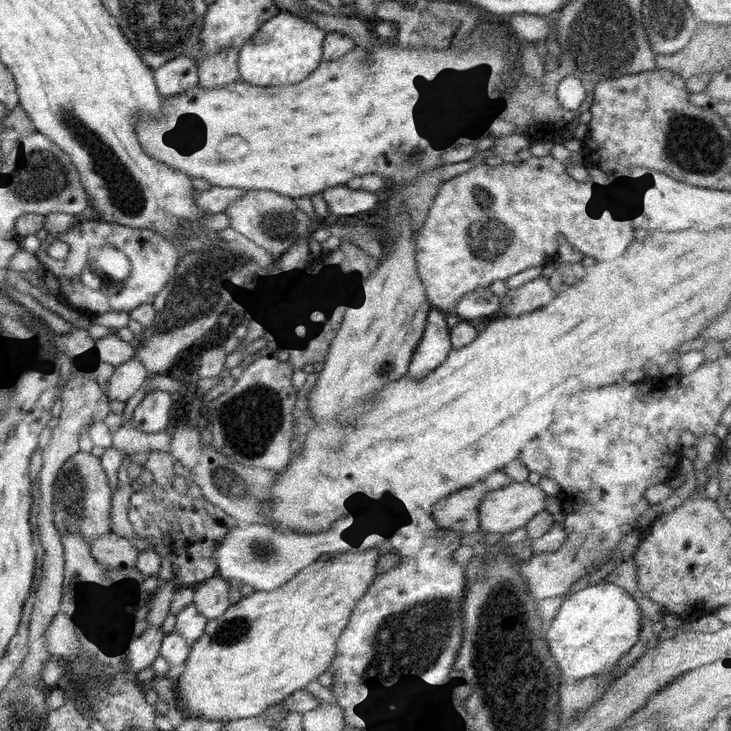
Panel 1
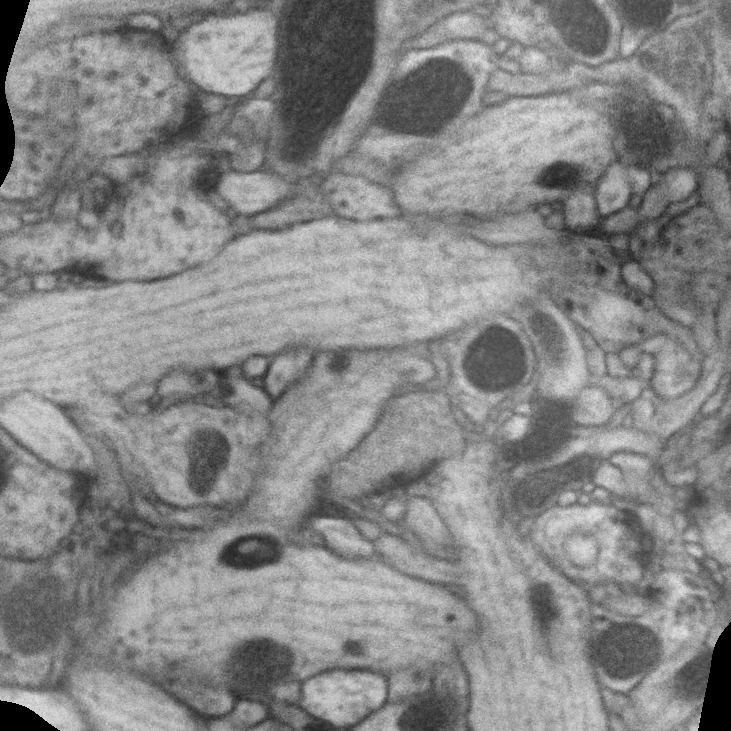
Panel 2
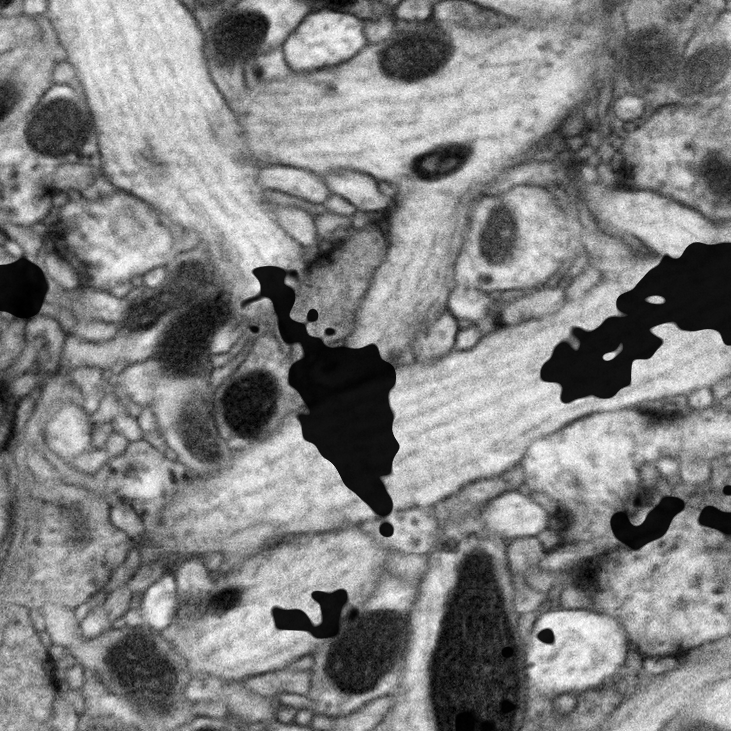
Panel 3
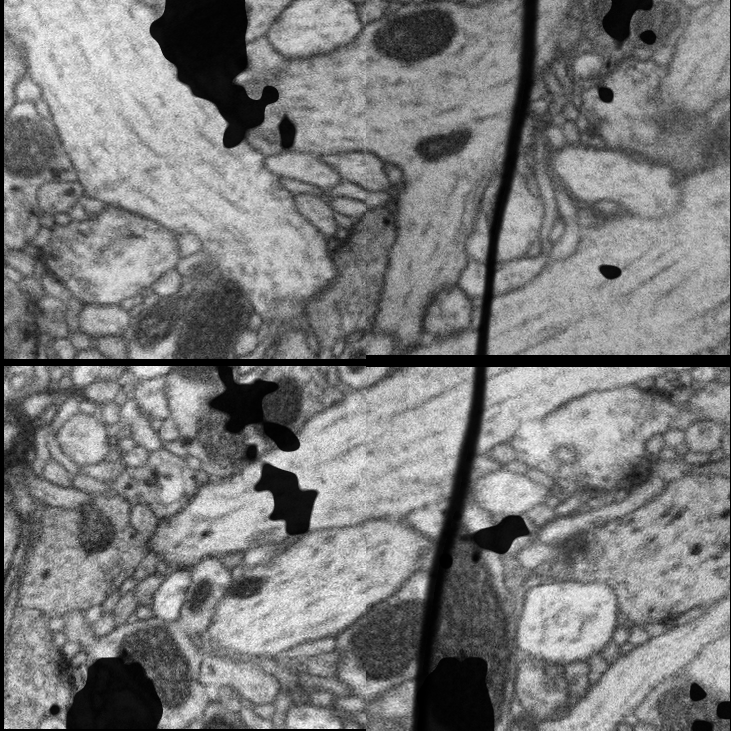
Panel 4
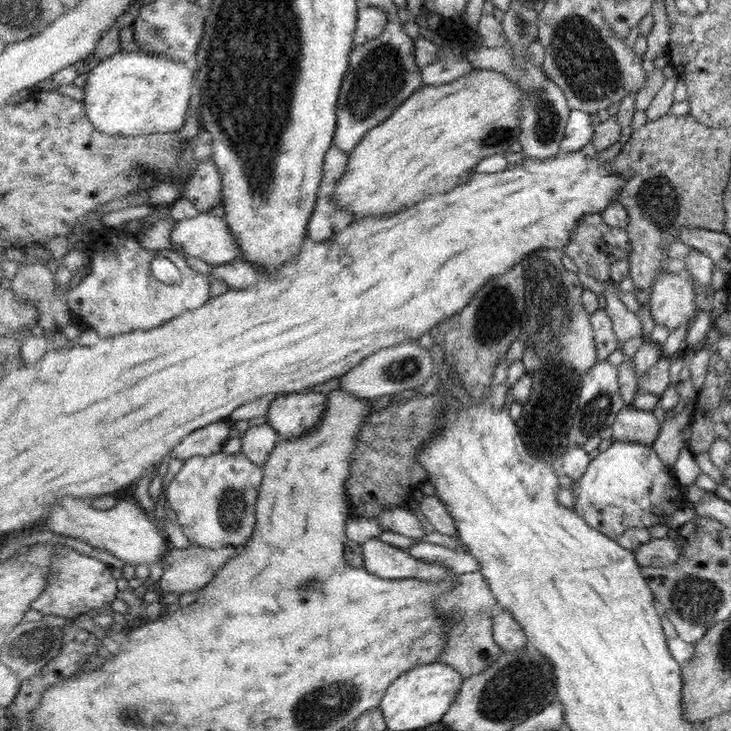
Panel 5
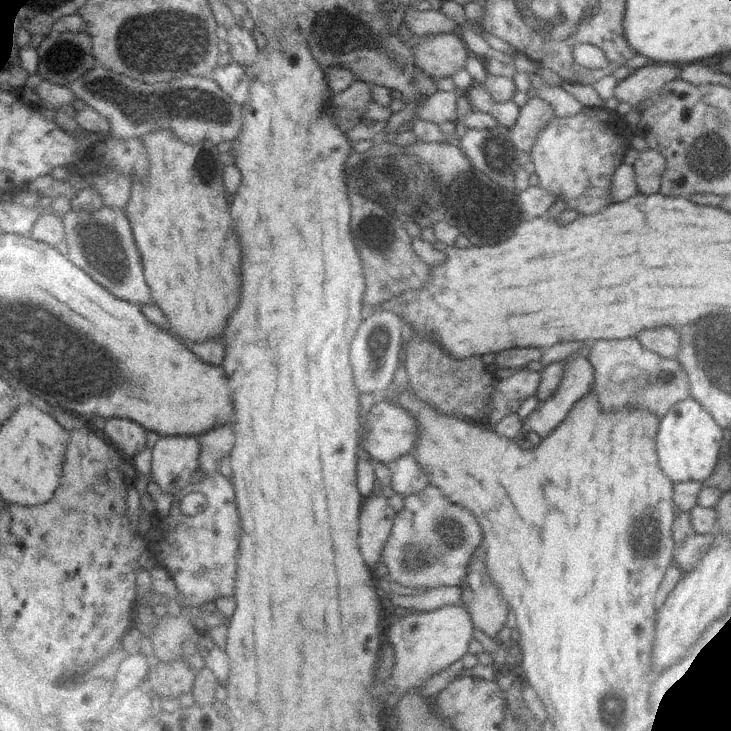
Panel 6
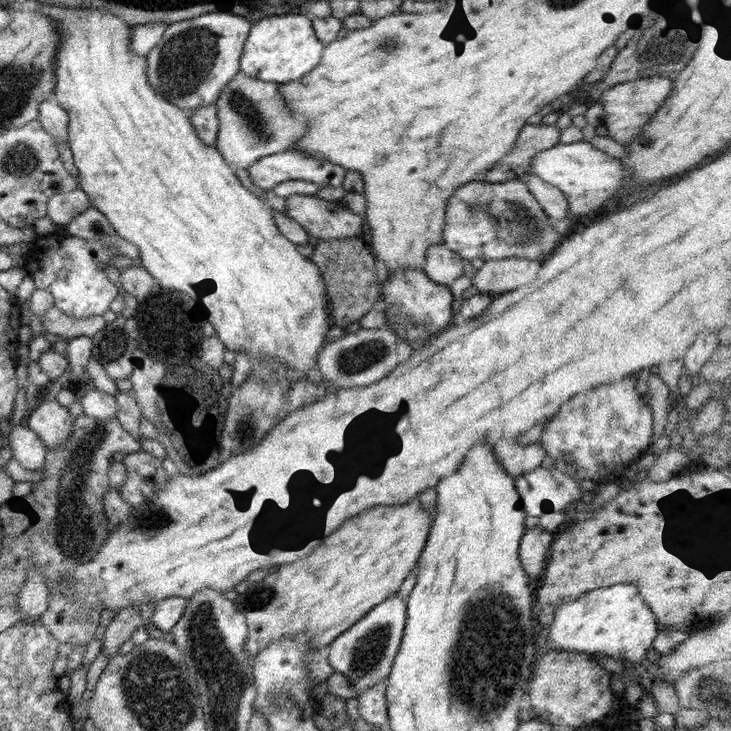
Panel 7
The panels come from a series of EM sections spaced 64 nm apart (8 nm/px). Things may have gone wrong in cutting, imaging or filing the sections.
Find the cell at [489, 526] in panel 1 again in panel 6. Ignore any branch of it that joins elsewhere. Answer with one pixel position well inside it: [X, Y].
[174, 460]

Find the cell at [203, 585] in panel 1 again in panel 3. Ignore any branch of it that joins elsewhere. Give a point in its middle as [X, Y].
[194, 580]

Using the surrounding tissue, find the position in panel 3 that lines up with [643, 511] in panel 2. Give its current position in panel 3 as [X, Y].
[71, 280]

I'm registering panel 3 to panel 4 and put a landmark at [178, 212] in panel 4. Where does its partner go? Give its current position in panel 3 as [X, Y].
[178, 209]

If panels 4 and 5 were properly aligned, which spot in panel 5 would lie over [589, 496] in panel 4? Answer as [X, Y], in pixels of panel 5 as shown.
[137, 224]

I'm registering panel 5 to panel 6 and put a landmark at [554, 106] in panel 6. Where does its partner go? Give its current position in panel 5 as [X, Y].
[662, 441]

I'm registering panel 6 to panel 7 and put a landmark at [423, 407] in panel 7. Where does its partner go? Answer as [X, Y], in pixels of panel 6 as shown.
[302, 384]

